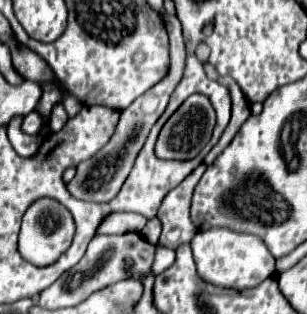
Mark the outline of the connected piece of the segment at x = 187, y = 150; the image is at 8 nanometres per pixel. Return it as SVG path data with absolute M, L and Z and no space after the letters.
M194 94L164 124L156 142L156 156L162 160L178 160L180 156L196 156L206 146L206 140L210 140L214 122L216 122L216 114L212 104L202 94Z

